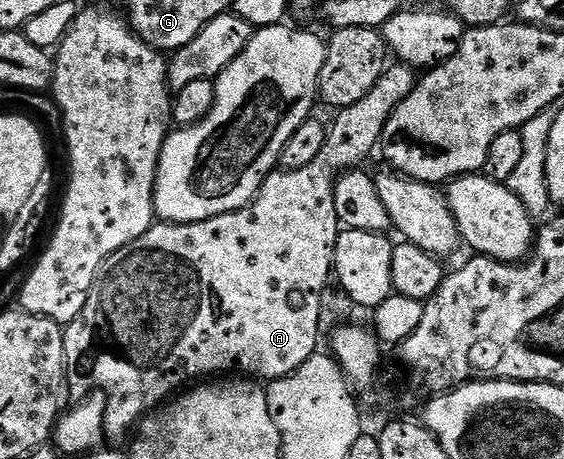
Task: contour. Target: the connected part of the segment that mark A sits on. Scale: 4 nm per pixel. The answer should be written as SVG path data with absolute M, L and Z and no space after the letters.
M400 61L394 62L385 70L383 77L379 77L379 81L375 83L375 89L371 89L371 93L367 93L367 97L363 97L363 101L355 101L355 105L342 107L336 112L337 120L334 121L333 127L331 123L328 128L323 149L319 153L319 157L315 157L315 161L311 161L311 165L303 165L303 169L298 171L274 169L263 181L263 185L257 190L257 195L251 203L226 215L211 217L207 221L199 221L198 223L154 222L150 231L143 233L143 237L131 241L131 245L119 249L119 253L115 253L106 261L87 297L87 305L83 305L83 313L79 313L79 317L75 317L73 322L64 328L65 366L72 369L69 377L70 388L74 392L81 391L80 393L89 393L94 389L100 389L105 393L113 391L114 399L108 400L105 409L106 440L125 438L128 440L130 438L129 430L132 427L134 430L142 419L158 410L170 396L180 392L182 388L194 381L201 381L206 377L217 377L222 373L240 373L242 376L252 377L257 381L282 379L295 373L295 369L299 369L299 365L303 365L313 355L318 354L317 338L322 338L323 335L319 329L319 301L323 297L326 287L330 286L331 276L334 274L333 254L339 234L334 184L342 173L350 169L360 168L363 164L361 162L372 151L374 154L378 150L387 121L395 113L397 106L403 101L407 101L409 94L417 88L418 78L418 72L409 64Z

